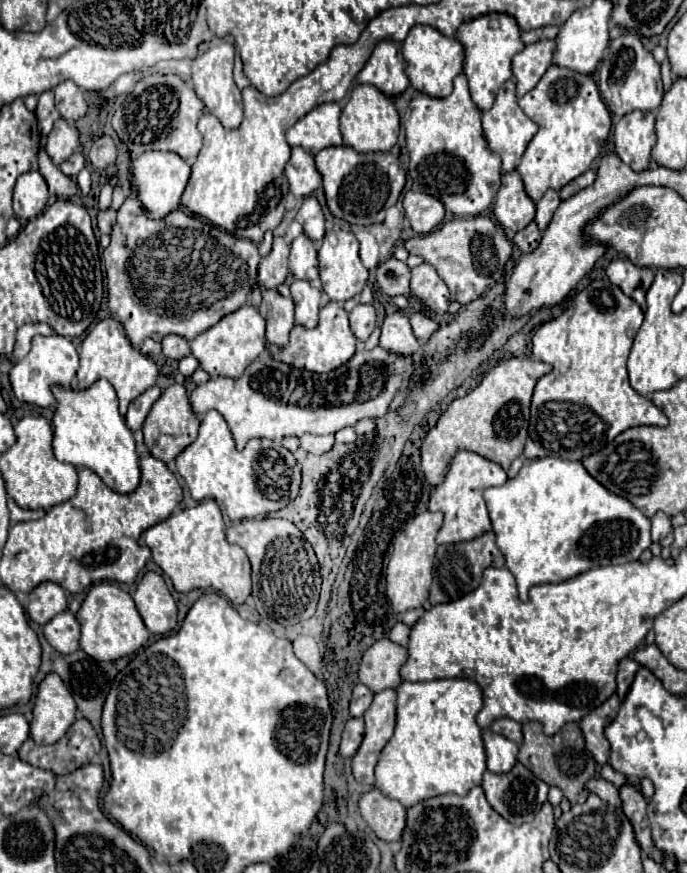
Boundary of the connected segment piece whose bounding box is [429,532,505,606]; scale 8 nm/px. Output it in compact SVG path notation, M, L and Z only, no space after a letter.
M485 532L483 536L469 540L469 542L439 546L435 566L433 566L433 584L429 588L429 602L435 606L435 604L445 604L445 602L453 602L453 600L463 598L465 594L479 588L483 570L489 566L493 566L493 568L505 566L503 554L495 546L495 534L493 532Z

